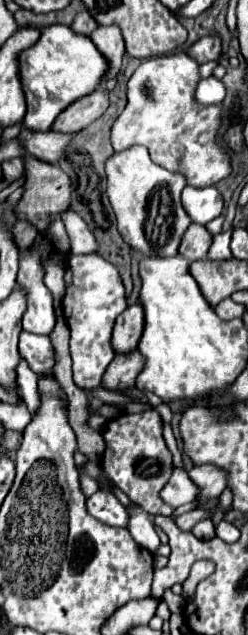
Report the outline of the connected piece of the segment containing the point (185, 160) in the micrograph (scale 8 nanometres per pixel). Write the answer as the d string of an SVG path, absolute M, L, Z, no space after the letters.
M167 54L159 58L145 60L129 78L137 82L127 92L125 106L125 132L111 132L111 146L115 152L123 152L123 142L127 146L145 146L155 164L169 172L179 172L185 176L187 186L207 188L231 174L231 156L217 144L217 130L221 126L223 106L221 104L197 104L195 90L199 84L199 64L187 54Z

